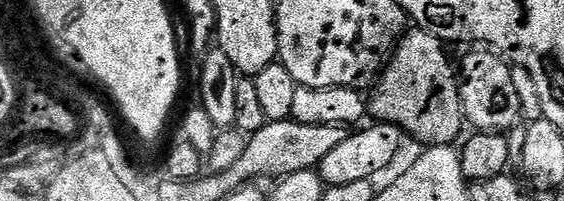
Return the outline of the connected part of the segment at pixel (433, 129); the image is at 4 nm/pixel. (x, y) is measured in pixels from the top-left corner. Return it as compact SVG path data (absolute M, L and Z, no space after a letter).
M422 30L404 31L400 41L395 45L385 67L380 71L373 87L369 92L369 116L372 121L380 124L395 124L400 132L420 140L423 146L436 144L454 145L459 135L464 135L465 121L461 110L461 98L459 97L459 77L456 65L451 65L447 57L448 45L438 40L432 32Z

